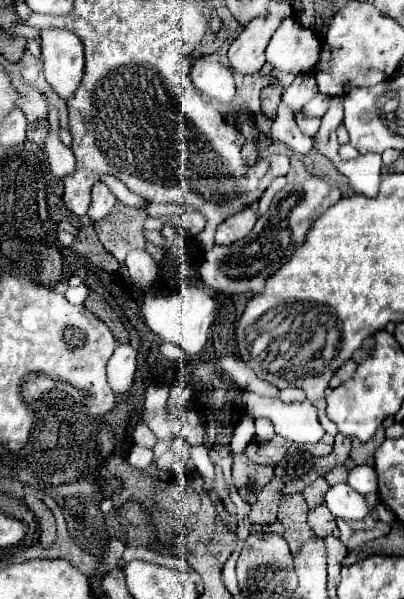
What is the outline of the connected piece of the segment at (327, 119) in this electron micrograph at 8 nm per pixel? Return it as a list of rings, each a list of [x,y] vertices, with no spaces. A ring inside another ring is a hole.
[[[331,98],[331,106],[321,118],[321,130],[316,135],[318,142],[327,143],[331,130],[335,130],[343,122],[343,98]]]

